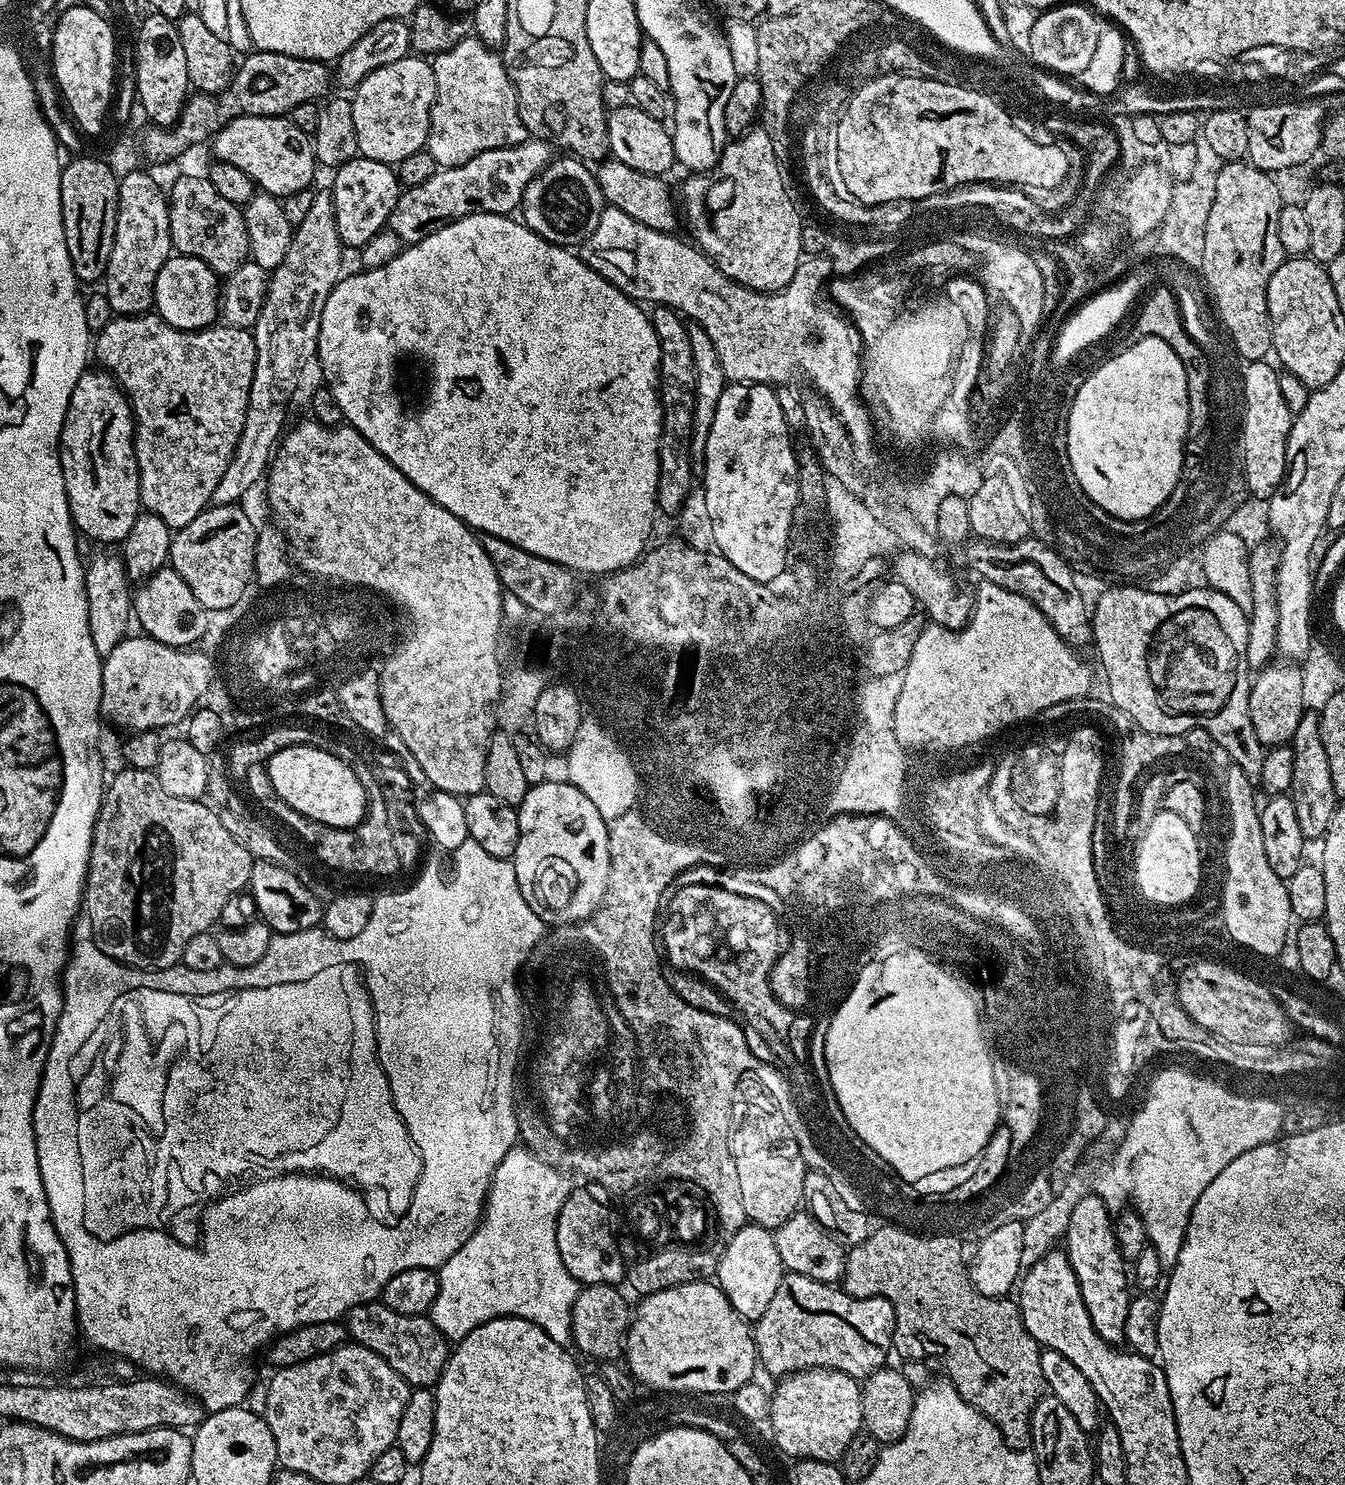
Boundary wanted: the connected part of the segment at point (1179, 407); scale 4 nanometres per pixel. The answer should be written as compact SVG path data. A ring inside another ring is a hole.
M1146 337L1136 343L1129 343L1128 346L1129 348L1125 352L1110 357L1101 368L1094 370L1092 368L1087 373L1085 381L1082 382L1081 388L1077 390L1077 396L1073 398L1072 408L1068 414L1068 460L1070 466L1073 467L1074 478L1078 480L1082 490L1095 504L1102 506L1102 510L1106 510L1110 515L1116 516L1120 520L1147 520L1164 503L1173 499L1172 492L1179 480L1180 472L1183 470L1185 441L1188 439L1188 425L1190 423L1190 417L1188 417L1190 391L1187 388L1185 361L1180 361L1182 359L1181 353L1175 352L1166 342L1160 341L1157 337Z

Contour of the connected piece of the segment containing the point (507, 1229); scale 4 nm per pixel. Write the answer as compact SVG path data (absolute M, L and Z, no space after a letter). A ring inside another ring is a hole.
M528 1146L511 1148L506 1158L498 1162L488 1184L479 1223L468 1235L468 1241L438 1270L438 1298L432 1304L430 1318L449 1342L464 1340L470 1330L488 1320L517 1316L534 1322L534 1326L554 1338L554 1342L565 1346L572 1344L572 1309L576 1307L582 1285L568 1273L566 1266L562 1266L562 1258L558 1254L556 1223L570 1195L568 1180L559 1170L555 1163L543 1160Z

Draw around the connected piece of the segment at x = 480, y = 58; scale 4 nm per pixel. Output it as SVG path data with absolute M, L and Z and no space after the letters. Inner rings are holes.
M471 35L458 42L458 46L450 46L450 50L431 57L430 63L434 70L436 97L432 103L426 151L440 168L462 166L462 162L470 162L470 158L486 150L512 148L529 139L526 126L518 114L516 88L510 82L508 71L504 69L504 61L499 51L487 48L475 35Z

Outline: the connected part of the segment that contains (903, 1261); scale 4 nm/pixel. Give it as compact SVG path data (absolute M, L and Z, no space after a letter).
M892 1222L880 1227L884 1228L873 1227L868 1237L847 1249L844 1291L852 1296L881 1296L890 1301L896 1319L892 1335L895 1355L904 1356L905 1361L937 1356L960 1397L994 1422L1004 1444L1017 1450L1027 1449L1032 1442L1032 1411L1046 1385L1040 1362L1042 1349L1030 1338L1022 1322L1019 1303L1012 1298L978 1294L968 1277L965 1261L957 1251L956 1241L949 1234L921 1234Z

